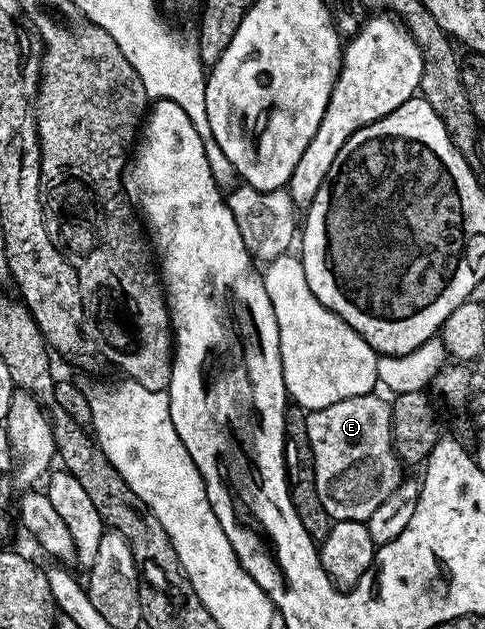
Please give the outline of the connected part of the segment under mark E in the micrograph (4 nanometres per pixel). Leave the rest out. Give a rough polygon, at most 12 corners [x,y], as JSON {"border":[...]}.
{"border":[[371,392],[306,415],[316,492],[365,522],[404,481],[392,406]]}

